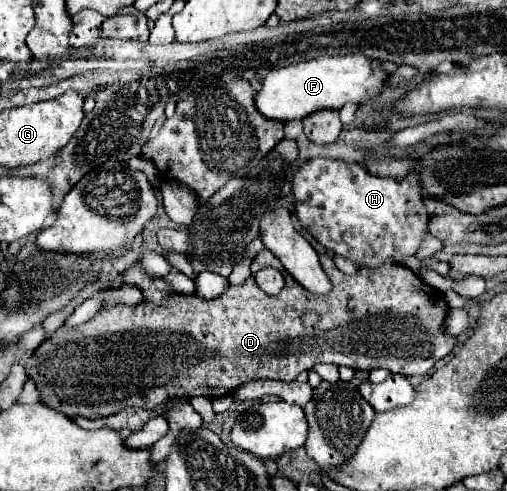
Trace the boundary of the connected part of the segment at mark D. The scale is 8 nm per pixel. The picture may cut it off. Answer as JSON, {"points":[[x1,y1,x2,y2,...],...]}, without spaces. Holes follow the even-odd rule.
{"points":[[262,249,252,261,252,275,242,285,230,285,220,297,204,299,198,293,170,295,160,305,152,301,142,301,140,305,110,305,102,307,90,321,68,327,62,325,52,333,26,361,28,379,36,383,40,401,64,413,66,417,86,417,100,419,114,415,128,407,154,409,176,397,204,395,216,399,222,395,232,395,236,387,248,383,250,379,282,379,294,381,302,371,310,371,316,363,346,365,352,369,372,371,388,369,400,375,426,375,434,361,444,359,456,345,456,337,446,333,448,303,444,295,426,285,414,271,404,265,388,263,384,267,362,267,356,275,344,275,336,269,330,255,320,255,322,269,332,281,332,289,324,295,308,293,292,275,286,273,280,261],[274,267,284,275,286,287,278,295,266,295,258,289,254,273,260,269],[304,311,318,311,320,323,314,329,306,329,300,323]]}

